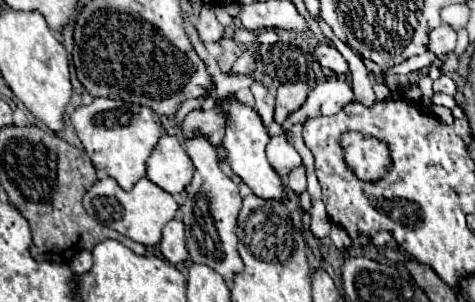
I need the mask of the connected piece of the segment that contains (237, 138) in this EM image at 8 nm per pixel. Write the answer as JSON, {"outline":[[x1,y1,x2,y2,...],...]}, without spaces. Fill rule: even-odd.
{"outline":[[217,98,215,102,217,108,221,108,225,116,225,152,227,152,227,164,231,170,251,188,253,194,261,198,275,198,281,200,285,196,283,192,283,182,277,176,277,172,271,168,267,156,265,156,265,146,269,142,269,134,259,118,259,114,247,106,237,102,237,98]]}

